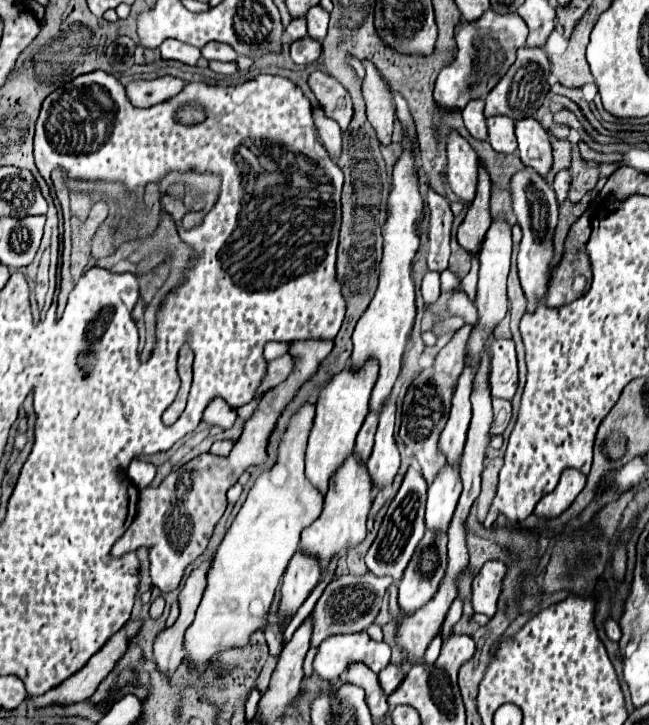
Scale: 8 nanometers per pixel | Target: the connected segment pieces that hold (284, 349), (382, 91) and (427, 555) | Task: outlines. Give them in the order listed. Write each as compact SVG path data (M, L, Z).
M268 342L264 346L264 358L274 360L280 356L286 356L290 352L290 342Z
M362 60L366 76L362 80L362 94L368 108L368 120L374 126L378 140L382 144L390 144L392 128L396 120L396 104L394 104L394 90L382 78L380 70L374 66L372 60Z
M428 532L420 540L420 546L416 548L412 562L404 570L404 576L398 584L400 586L398 604L404 612L416 612L424 604L428 604L438 592L440 580L444 578L448 564L446 542L448 542L446 534L436 538L436 534Z

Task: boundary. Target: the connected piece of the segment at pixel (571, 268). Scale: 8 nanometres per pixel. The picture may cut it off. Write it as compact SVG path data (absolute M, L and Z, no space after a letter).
M564 250L562 260L552 268L550 280L548 280L548 290L544 296L544 304L558 308L564 304L570 304L576 300L580 294L572 290L572 280L576 276L584 276L588 282L592 278L592 270L588 266L588 258L584 254L576 254L576 250Z

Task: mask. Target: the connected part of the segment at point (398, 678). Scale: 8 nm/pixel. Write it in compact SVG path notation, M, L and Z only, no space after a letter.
M390 664L388 668L384 668L384 670L378 673L380 686L382 686L382 690L386 694L390 694L392 690L396 690L398 684L402 682L402 678L404 678L404 670L401 667L394 666L394 664Z

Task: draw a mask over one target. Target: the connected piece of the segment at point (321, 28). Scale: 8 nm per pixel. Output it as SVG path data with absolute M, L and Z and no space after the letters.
M312 6L306 12L306 20L308 20L308 36L322 42L328 32L328 12L324 12L320 6Z

